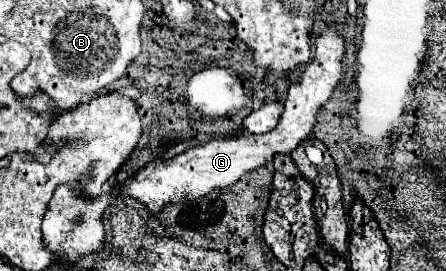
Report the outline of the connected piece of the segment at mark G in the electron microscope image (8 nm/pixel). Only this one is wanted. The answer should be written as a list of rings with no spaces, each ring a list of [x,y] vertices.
[[[335,21],[325,23],[323,33],[315,41],[315,57],[307,63],[297,83],[289,85],[285,111],[277,123],[277,127],[263,135],[243,133],[239,139],[211,141],[207,145],[193,147],[181,155],[175,155],[167,161],[159,161],[145,171],[139,171],[129,183],[119,183],[123,195],[139,197],[147,201],[149,207],[163,207],[171,201],[185,201],[195,197],[195,193],[209,193],[213,189],[221,189],[227,183],[235,183],[245,171],[251,171],[267,161],[273,161],[277,153],[289,155],[301,141],[305,141],[305,129],[313,129],[315,117],[321,107],[327,103],[327,97],[333,95],[335,87],[343,75],[343,57],[345,57],[345,37],[339,33],[339,25]]]

